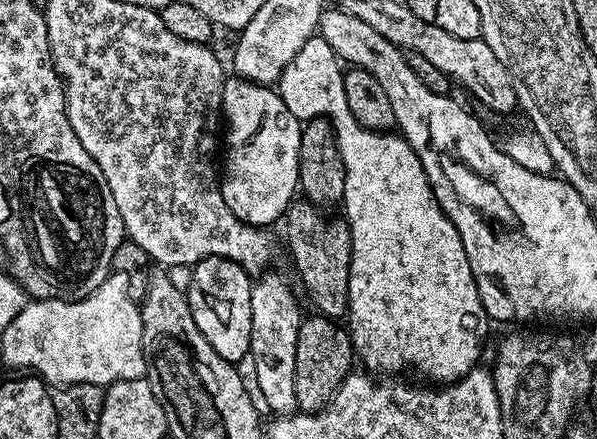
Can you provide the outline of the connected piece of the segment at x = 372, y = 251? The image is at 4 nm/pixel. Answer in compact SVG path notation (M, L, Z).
M315 34L310 40L304 42L304 46L300 48L299 53L288 62L287 68L284 69L282 76L277 80L276 91L278 97L284 102L284 106L288 106L288 110L292 110L292 114L297 120L305 122L325 118L329 120L334 128L334 137L338 143L340 158L344 162L344 170L346 171L344 174L342 204L344 209L346 208L344 219L350 226L350 241L352 242L350 281L348 282L348 298L350 299L348 331L350 340L354 344L357 359L361 363L363 360L367 364L365 367L371 373L390 374L393 373L390 372L393 368L415 368L420 375L427 376L430 379L427 381L433 382L435 385L452 384L454 381L459 380L461 376L470 373L481 361L478 359L482 356L482 343L486 340L486 324L488 325L488 317L484 306L480 302L480 294L474 281L472 266L468 262L468 254L464 254L464 242L460 242L460 234L456 230L456 226L436 202L432 186L424 174L424 166L420 166L420 158L416 158L416 150L412 150L412 146L402 135L391 134L389 131L374 132L372 129L365 129L352 116L352 111L348 108L348 102L345 101L343 73L343 65L339 61L338 55L332 50L332 46L328 46L325 35Z

